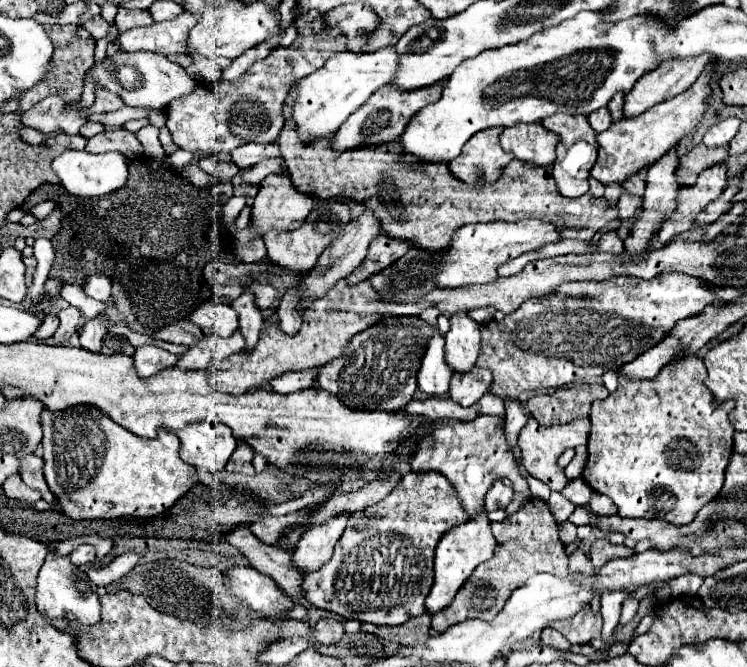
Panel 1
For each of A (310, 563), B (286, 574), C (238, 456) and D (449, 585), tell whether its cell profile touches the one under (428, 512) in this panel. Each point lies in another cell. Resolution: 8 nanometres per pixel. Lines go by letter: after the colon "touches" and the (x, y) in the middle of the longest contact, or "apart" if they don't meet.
A: touches (333, 548)
B: touches (303, 587)
C: apart
D: touches (433, 561)

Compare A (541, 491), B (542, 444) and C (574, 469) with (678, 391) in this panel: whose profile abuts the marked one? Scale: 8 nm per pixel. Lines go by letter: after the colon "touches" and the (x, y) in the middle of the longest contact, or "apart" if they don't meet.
A: apart
B: touches (589, 430)
C: touches (586, 461)

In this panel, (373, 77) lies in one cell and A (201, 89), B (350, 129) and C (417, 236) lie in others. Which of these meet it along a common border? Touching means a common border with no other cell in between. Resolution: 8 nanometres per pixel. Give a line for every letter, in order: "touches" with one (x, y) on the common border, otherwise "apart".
A: touches (321, 66)
B: touches (359, 106)
C: touches (296, 125)

